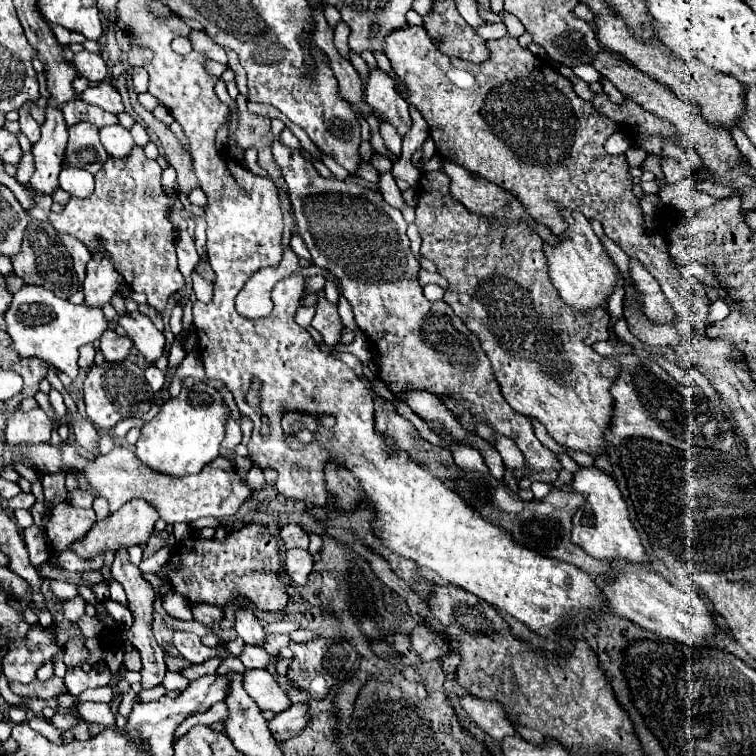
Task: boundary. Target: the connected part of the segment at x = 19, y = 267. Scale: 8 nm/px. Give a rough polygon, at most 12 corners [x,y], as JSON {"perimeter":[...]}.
{"perimeter":[[29,224],[11,258],[25,284],[77,292],[71,256],[51,224]]}

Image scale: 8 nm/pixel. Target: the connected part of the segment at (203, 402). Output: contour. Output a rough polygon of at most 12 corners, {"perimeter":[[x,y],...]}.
{"perimeter":[[205,382],[141,428],[135,454],[159,474],[219,456],[227,408]]}

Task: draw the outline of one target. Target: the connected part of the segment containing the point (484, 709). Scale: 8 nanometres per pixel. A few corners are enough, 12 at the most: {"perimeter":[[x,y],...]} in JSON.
{"perimeter":[[473,694],[459,696],[467,716],[495,740],[515,734],[503,708]]}

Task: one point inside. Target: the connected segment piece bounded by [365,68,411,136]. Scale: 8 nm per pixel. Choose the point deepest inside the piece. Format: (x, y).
(380, 92)

